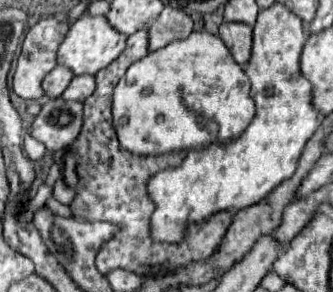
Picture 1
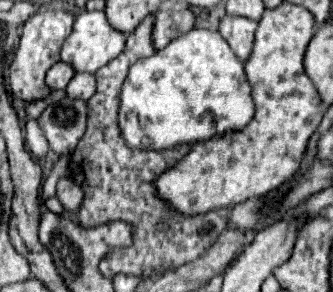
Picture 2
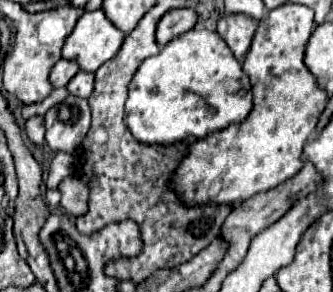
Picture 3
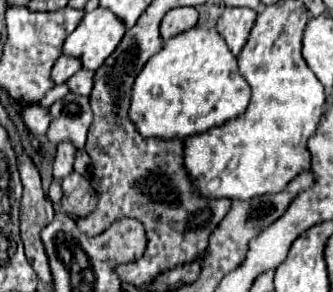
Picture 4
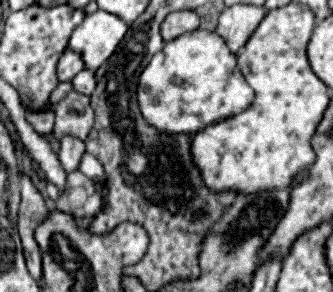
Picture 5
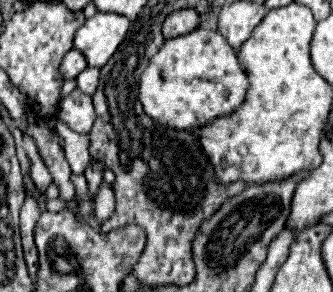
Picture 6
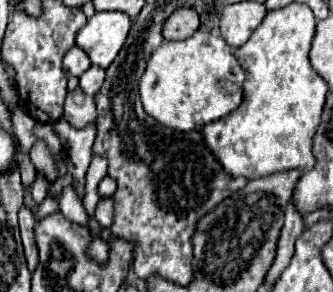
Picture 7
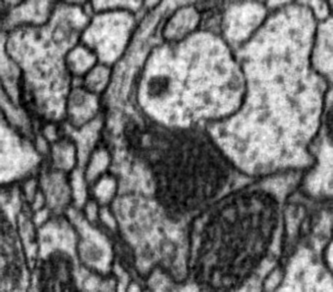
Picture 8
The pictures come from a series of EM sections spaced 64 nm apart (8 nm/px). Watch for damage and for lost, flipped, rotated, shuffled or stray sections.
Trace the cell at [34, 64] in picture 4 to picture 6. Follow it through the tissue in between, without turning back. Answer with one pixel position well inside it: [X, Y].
[35, 41]

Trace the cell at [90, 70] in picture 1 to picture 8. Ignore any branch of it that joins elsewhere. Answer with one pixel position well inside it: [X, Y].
[110, 31]

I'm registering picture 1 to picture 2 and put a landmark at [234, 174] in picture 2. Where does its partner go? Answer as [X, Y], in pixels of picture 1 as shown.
[232, 174]

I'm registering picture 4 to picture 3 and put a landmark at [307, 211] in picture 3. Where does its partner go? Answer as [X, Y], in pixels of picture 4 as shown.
[306, 213]

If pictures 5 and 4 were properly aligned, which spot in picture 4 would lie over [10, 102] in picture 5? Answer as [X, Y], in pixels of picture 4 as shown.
[8, 100]

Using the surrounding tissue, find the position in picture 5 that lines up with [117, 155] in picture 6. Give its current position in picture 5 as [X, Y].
[117, 157]

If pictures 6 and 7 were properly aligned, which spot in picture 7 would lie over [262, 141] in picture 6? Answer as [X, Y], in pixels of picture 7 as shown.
[258, 141]

